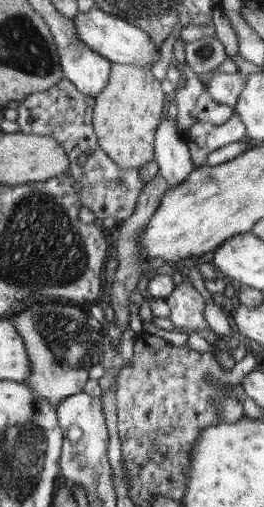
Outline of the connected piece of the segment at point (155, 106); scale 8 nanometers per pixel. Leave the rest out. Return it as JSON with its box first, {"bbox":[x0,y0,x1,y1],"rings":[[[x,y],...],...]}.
{"bbox":[93,62,166,170],"rings":[[[112,62],[110,80],[106,88],[95,97],[96,106],[93,114],[93,131],[100,148],[122,169],[139,170],[150,161],[154,161],[154,141],[157,128],[166,114],[166,97],[161,89],[161,81],[157,80],[150,69],[139,69],[132,65]]]}

